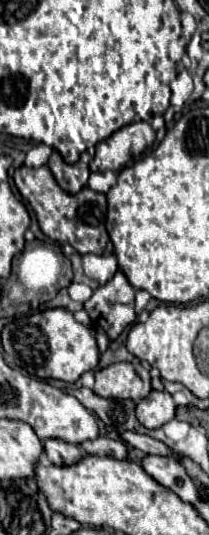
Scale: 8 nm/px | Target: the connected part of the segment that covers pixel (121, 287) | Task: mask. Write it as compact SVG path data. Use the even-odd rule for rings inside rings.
M122 272L94 290L92 298L84 302L84 310L92 318L94 326L102 328L110 340L116 340L126 326L136 322L134 312L134 288Z

